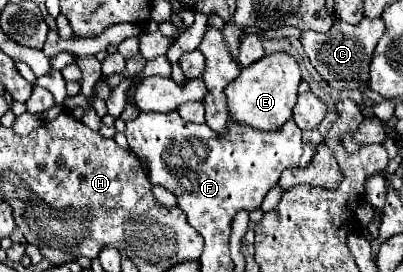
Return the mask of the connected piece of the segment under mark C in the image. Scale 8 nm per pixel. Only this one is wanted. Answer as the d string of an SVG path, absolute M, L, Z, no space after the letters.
M364 17L358 25L334 21L334 25L328 33L304 31L300 41L302 41L304 51L310 57L312 65L316 67L316 71L322 75L322 79L330 87L334 87L334 89L356 89L356 87L360 87L362 81L368 81L368 65L370 65L374 47L378 45L382 33L384 33L384 21L382 19Z

